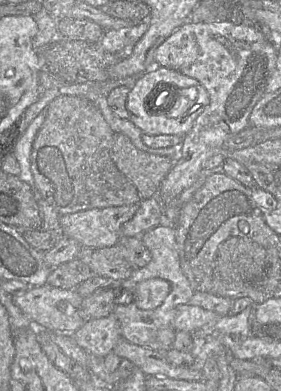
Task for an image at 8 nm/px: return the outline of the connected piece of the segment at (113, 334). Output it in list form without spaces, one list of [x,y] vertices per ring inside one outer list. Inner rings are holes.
[[[111,313],[106,317],[85,322],[72,337],[89,354],[105,358],[121,338],[120,325]]]

